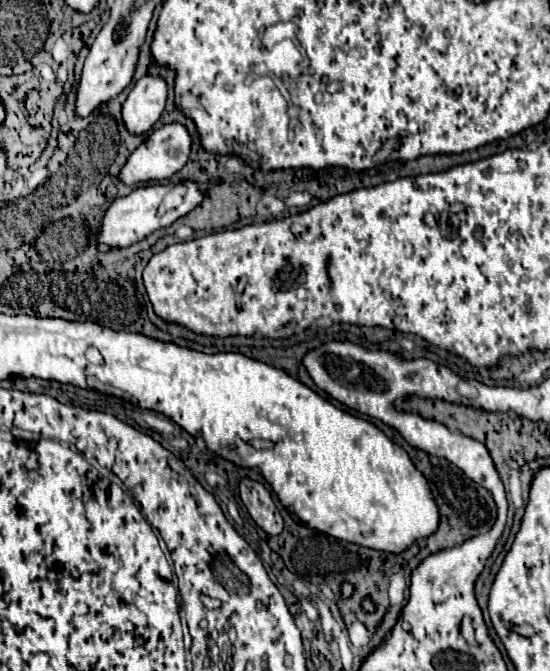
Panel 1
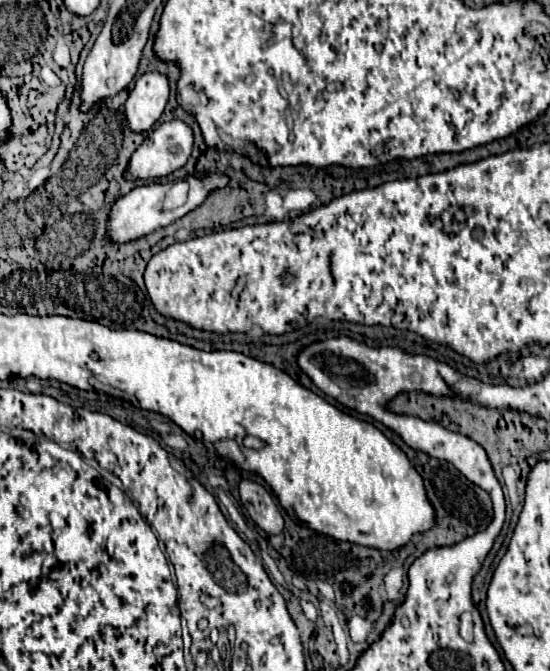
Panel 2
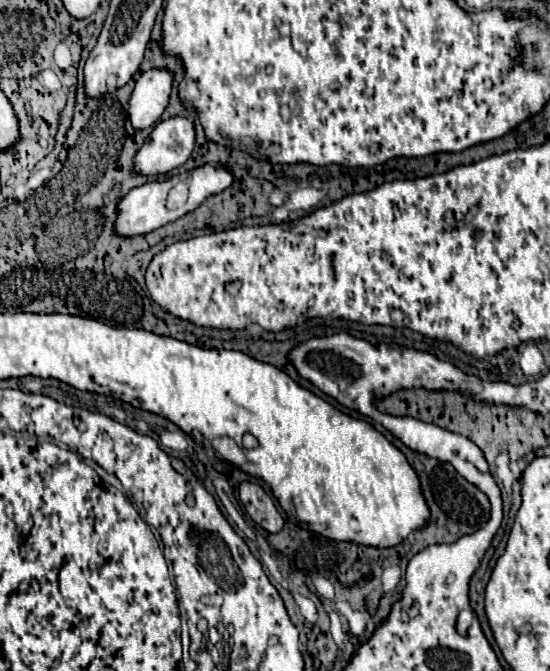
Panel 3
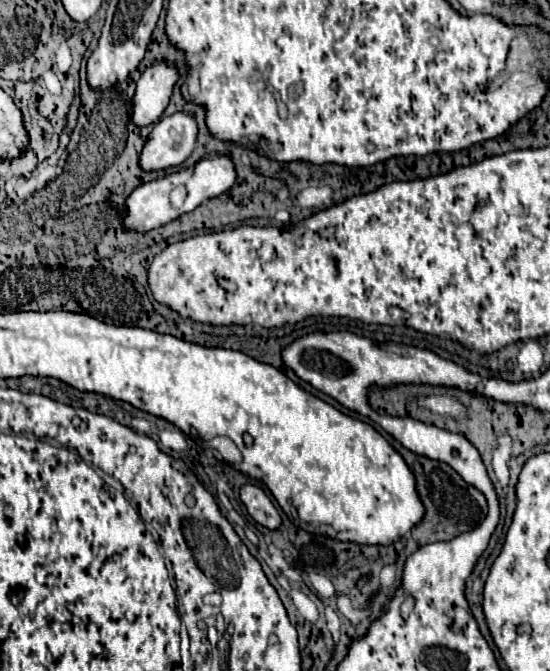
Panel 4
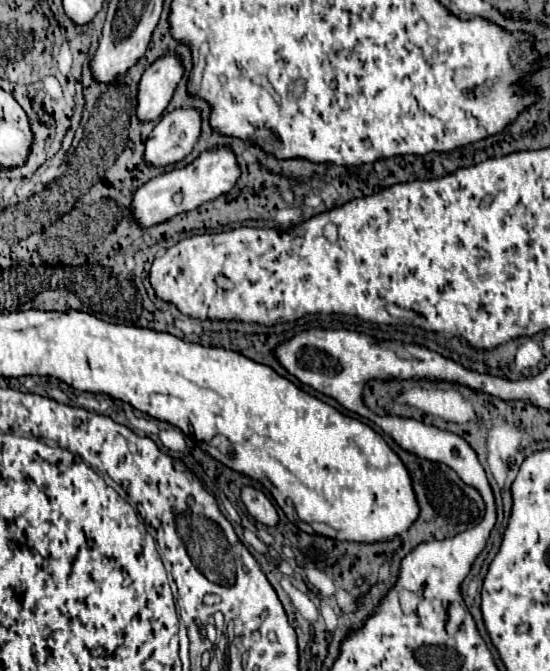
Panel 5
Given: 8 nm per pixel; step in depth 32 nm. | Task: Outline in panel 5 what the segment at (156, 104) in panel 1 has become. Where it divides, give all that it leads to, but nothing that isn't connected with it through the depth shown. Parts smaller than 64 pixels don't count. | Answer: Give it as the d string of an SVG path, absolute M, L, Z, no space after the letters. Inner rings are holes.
M164 56L156 60L138 82L136 118L140 122L152 122L162 116L178 82L184 76L184 68L178 56Z

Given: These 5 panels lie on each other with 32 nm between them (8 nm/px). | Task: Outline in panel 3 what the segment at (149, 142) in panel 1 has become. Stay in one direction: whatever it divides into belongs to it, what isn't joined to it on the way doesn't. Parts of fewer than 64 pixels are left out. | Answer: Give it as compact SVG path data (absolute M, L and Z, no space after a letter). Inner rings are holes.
M182 116L162 120L134 156L134 172L140 176L168 174L180 168L194 150L194 124Z

